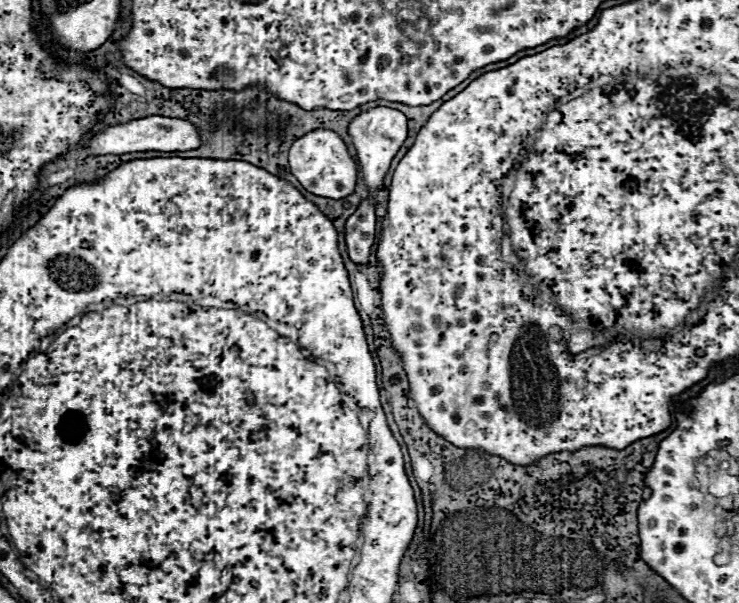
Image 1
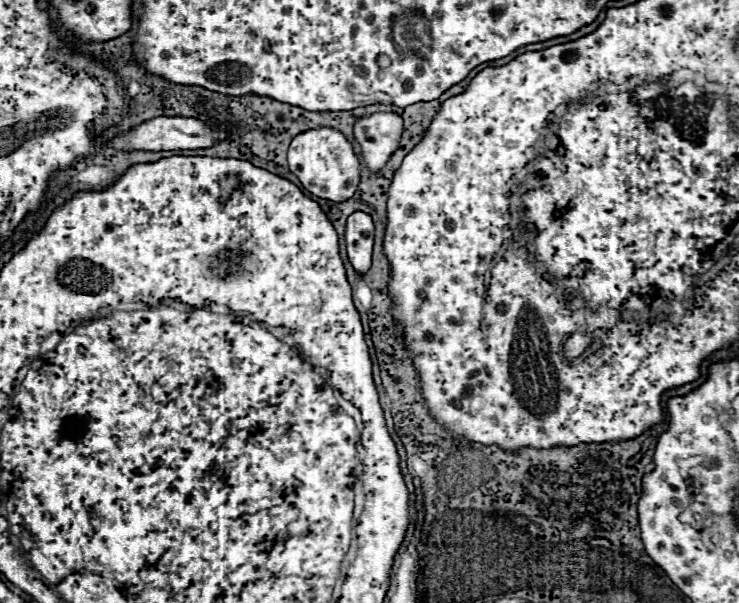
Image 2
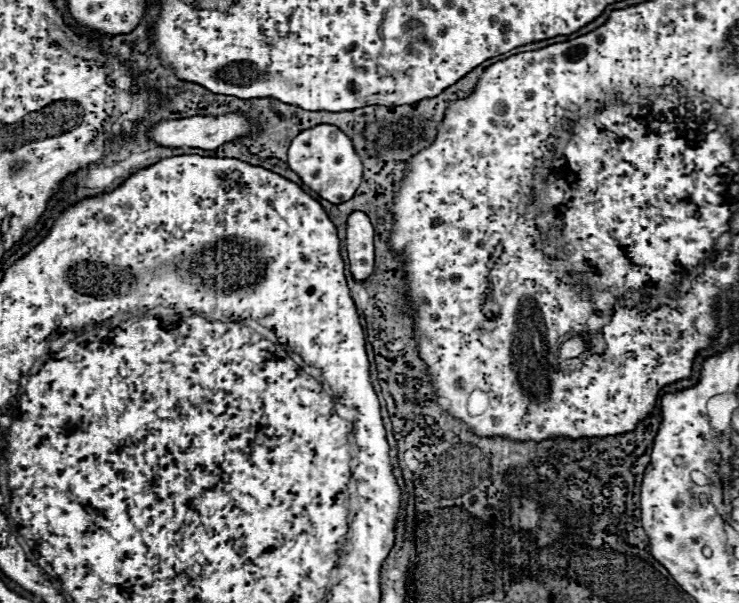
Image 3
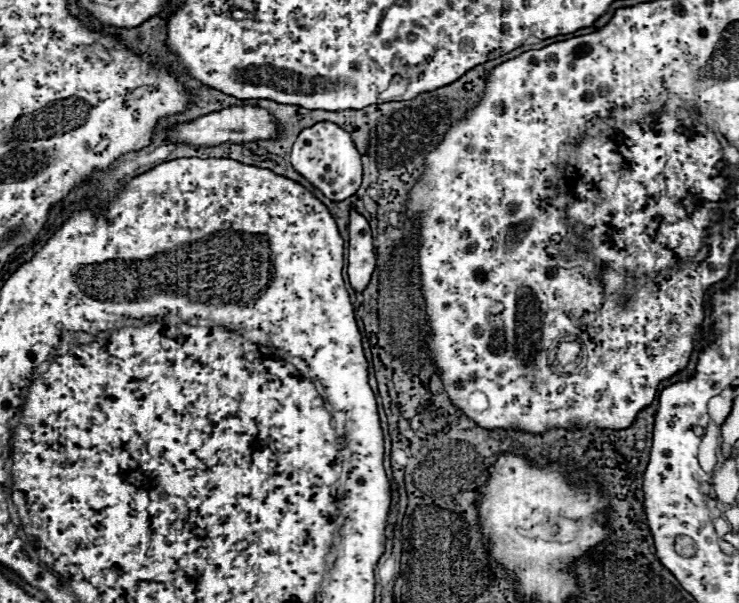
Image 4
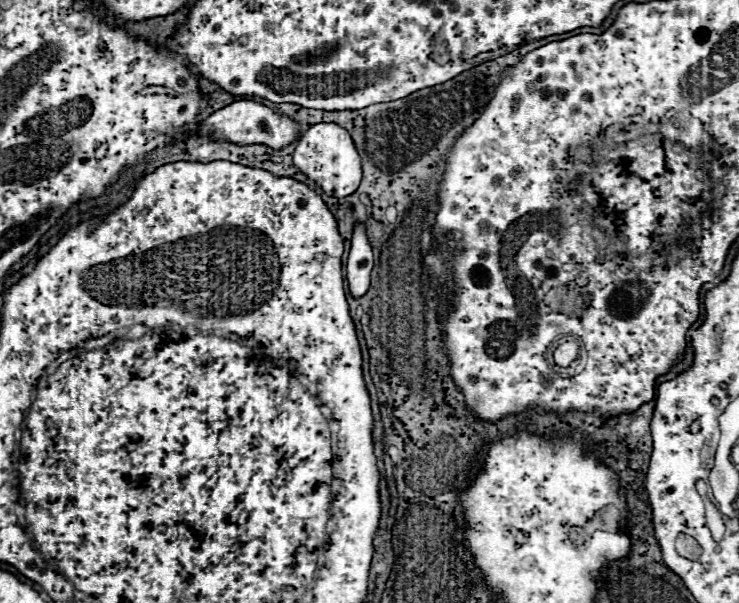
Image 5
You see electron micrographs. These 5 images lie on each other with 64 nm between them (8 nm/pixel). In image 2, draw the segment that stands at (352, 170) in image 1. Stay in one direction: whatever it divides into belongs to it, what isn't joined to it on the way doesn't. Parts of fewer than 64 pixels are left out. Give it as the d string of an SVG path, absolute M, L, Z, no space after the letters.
M322 126L298 134L290 144L288 164L290 164L290 172L300 178L302 186L314 196L324 200L344 202L354 196L360 182L358 156L354 154L352 144L346 140L346 136L336 128Z

